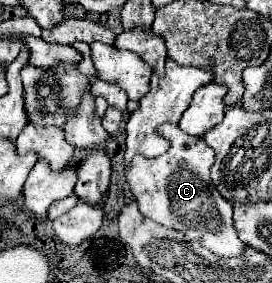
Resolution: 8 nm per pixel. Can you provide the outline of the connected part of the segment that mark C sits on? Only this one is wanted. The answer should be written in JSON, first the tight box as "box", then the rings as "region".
{"box":[125,123,245,257],"region":[[[164,123],[157,128],[157,132],[170,142],[167,153],[163,153],[161,157],[143,157],[143,155],[135,155],[133,163],[129,163],[129,169],[125,173],[127,177],[127,185],[141,209],[141,213],[149,219],[153,219],[159,225],[165,227],[173,227],[177,231],[183,231],[185,237],[189,241],[199,239],[203,243],[203,247],[207,247],[209,251],[213,251],[219,257],[239,257],[245,251],[245,243],[239,241],[237,231],[233,227],[233,207],[229,201],[225,201],[221,197],[221,193],[215,191],[215,185],[209,181],[209,169],[215,161],[215,151],[200,139],[200,137],[189,136],[181,131],[178,125]]]}

